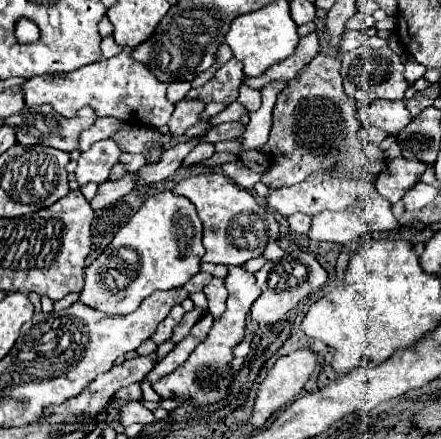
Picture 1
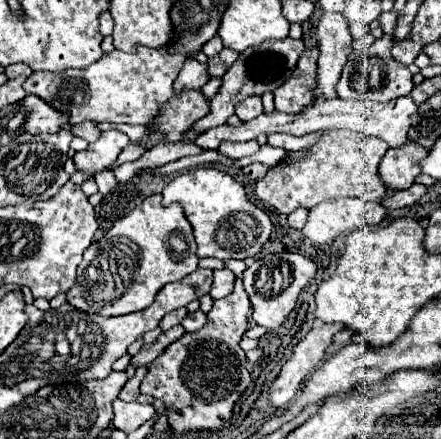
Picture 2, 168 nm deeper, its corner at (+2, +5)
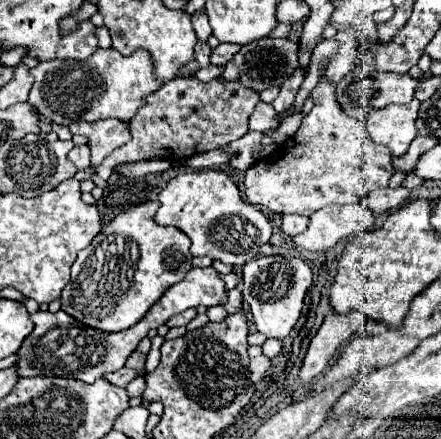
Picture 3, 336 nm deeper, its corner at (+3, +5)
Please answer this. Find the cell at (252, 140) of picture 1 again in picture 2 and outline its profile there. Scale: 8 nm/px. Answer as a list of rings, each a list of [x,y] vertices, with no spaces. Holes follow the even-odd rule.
[[[252,140],[252,142],[222,142],[218,152],[224,154],[224,156],[230,156],[230,158],[244,158],[244,156],[256,154],[258,148],[260,148],[258,140]]]

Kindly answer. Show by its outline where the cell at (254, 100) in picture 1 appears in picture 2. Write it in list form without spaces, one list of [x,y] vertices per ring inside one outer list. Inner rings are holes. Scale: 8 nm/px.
[[[248,96],[236,106],[236,116],[240,120],[254,120],[262,114],[262,100],[260,96]]]

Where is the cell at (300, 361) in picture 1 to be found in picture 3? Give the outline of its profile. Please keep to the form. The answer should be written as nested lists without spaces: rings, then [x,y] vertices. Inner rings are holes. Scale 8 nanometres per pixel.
[[[351,310],[349,314],[337,314],[331,312],[325,316],[325,322],[321,324],[319,332],[309,344],[303,368],[299,372],[299,378],[303,382],[309,382],[317,378],[337,352],[337,348],[349,340],[355,332],[359,332],[367,322],[367,316],[359,310]]]

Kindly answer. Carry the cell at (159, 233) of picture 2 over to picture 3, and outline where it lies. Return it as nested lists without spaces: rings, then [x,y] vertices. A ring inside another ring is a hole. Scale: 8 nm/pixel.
[[[155,200],[119,214],[93,238],[93,242],[87,248],[79,252],[71,268],[71,280],[61,294],[63,312],[73,316],[83,326],[97,328],[101,332],[121,332],[137,324],[169,286],[185,278],[185,274],[191,270],[191,252],[189,252],[191,242],[183,232],[179,232],[179,228],[155,224],[153,216],[157,210],[159,202]]]

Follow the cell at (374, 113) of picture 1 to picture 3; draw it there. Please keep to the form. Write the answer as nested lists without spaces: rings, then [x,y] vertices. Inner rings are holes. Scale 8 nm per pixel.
[[[411,100],[405,106],[389,106],[381,108],[381,112],[373,112],[367,122],[373,142],[389,146],[393,150],[393,156],[403,156],[417,136],[417,110],[419,100]]]

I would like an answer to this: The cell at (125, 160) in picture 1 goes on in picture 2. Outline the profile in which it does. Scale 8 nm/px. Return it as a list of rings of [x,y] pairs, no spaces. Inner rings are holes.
[[[106,169],[96,174],[94,179],[98,186],[98,191],[103,195],[106,195],[108,194],[108,192],[111,192],[118,184],[114,175],[114,170],[110,169]]]

